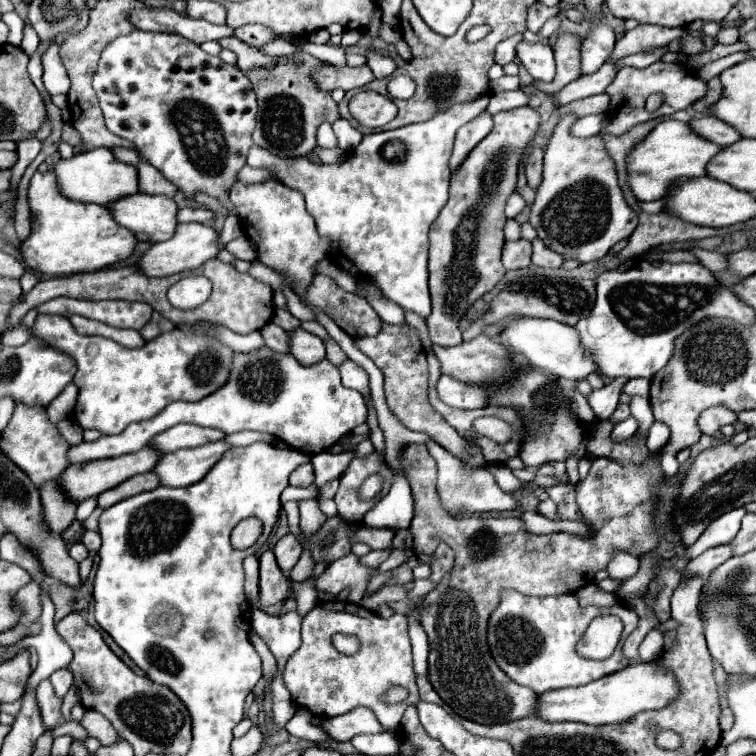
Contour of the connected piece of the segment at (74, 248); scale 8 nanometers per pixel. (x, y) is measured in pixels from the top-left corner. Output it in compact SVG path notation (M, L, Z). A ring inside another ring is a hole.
M36 172L30 180L28 202L38 230L22 244L24 262L42 274L48 276L66 276L78 272L94 272L116 262L124 262L132 256L136 246L136 236L114 222L110 210L100 204L84 204L64 198L58 190L54 172Z

